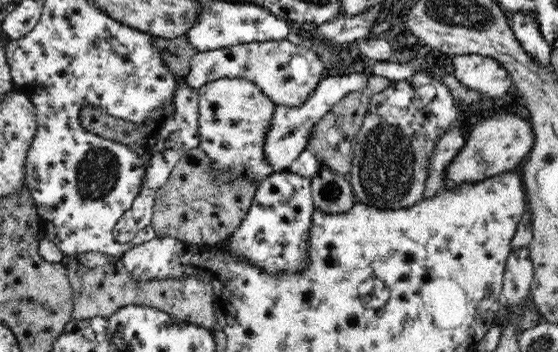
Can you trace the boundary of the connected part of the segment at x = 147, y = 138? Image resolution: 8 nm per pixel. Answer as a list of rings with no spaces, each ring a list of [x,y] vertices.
[[[166,104],[162,108],[152,110],[151,116],[139,121],[113,117],[106,114],[104,109],[92,105],[83,106],[79,113],[81,125],[86,130],[130,147],[136,155],[140,155],[147,171],[150,168],[149,160],[152,158],[158,130],[174,111],[174,105]]]

